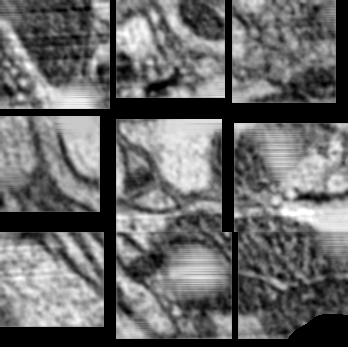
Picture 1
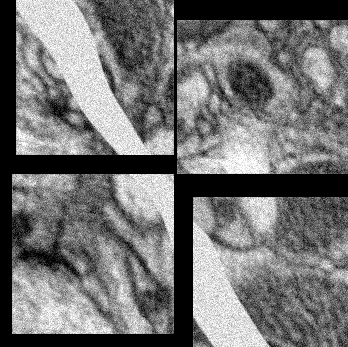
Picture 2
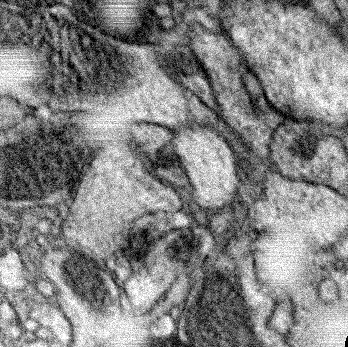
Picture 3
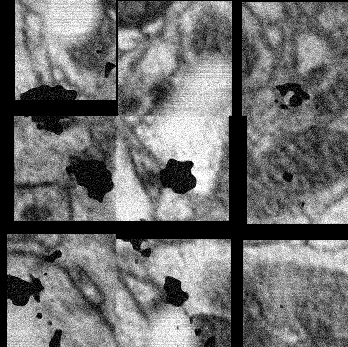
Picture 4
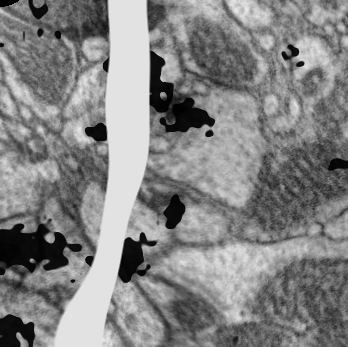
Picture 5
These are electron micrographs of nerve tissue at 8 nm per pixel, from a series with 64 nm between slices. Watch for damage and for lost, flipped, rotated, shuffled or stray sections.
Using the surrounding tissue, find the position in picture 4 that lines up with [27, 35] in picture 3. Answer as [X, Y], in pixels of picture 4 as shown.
[320, 309]

